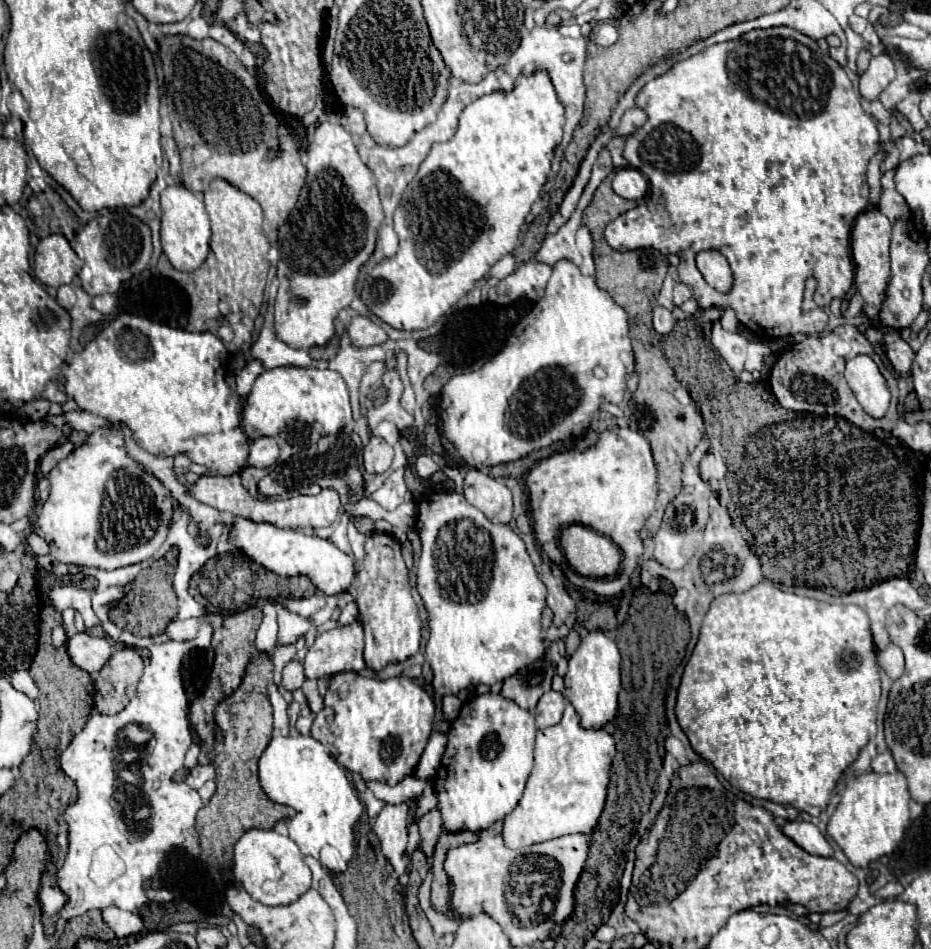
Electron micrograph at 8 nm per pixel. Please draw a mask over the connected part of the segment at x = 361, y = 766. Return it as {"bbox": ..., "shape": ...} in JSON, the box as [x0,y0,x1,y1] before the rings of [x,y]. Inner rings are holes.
{"bbox":[312,672,435,786],"shape":[[[340,672],[332,676],[328,692],[324,696],[324,704],[326,708],[318,712],[312,724],[312,736],[328,748],[338,764],[342,764],[350,772],[360,774],[364,780],[378,780],[388,786],[398,784],[404,776],[414,772],[428,736],[432,734],[435,715],[434,700],[415,681],[406,676],[376,680],[364,678],[356,672]]]}

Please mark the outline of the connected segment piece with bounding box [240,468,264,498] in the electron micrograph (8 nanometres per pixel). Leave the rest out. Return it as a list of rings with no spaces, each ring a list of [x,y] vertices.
[[[246,468],[242,474],[242,486],[256,498],[258,496],[258,490],[256,490],[256,484],[258,480],[264,476],[264,470],[256,470],[256,468]]]

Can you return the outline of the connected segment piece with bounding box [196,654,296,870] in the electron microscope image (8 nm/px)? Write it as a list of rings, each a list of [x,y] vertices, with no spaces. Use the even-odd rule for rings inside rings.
[[[262,654],[260,658],[254,658],[246,668],[242,684],[216,706],[216,724],[223,738],[215,746],[216,792],[196,816],[200,858],[216,870],[232,868],[232,846],[246,830],[268,830],[274,822],[296,814],[290,806],[272,802],[258,782],[258,758],[272,736],[272,708],[266,696],[270,674],[272,664],[268,656]]]

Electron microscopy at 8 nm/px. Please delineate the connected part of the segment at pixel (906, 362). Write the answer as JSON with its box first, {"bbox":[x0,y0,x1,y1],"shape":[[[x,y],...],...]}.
{"bbox":[884,330,914,374],"shape":[[[886,330],[886,334],[884,334],[884,346],[886,346],[886,356],[890,358],[890,362],[896,368],[896,372],[898,374],[908,374],[910,366],[912,366],[912,360],[914,360],[914,352],[902,340],[900,332]]]}

